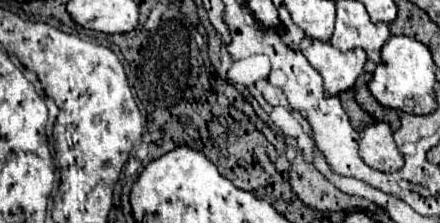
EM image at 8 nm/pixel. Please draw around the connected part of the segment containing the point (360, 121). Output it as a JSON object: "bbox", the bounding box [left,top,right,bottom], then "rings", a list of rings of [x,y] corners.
{"bbox":[339,89,373,131],"rings":[[[353,89],[343,91],[343,93],[339,95],[339,99],[341,99],[341,105],[343,105],[345,113],[349,115],[349,121],[351,121],[351,125],[353,125],[355,131],[363,131],[367,125],[373,123],[373,117],[367,115],[367,113],[357,105],[357,101],[355,101],[355,97],[353,97]]]}

